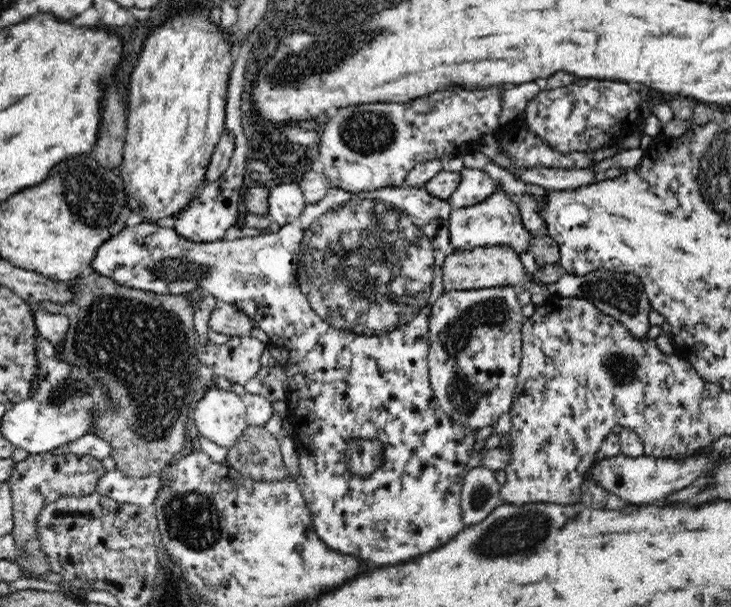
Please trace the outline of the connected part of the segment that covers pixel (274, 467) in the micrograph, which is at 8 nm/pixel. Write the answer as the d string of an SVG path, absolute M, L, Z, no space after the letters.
M264 425L246 426L228 448L226 463L254 480L276 482L288 474L278 439Z

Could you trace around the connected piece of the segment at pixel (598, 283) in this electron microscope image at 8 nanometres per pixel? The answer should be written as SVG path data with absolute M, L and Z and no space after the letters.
M526 248L526 250L522 250L519 253L519 257L531 281L540 287L546 287L552 296L560 295L563 297L584 298L584 300L588 300L594 304L603 314L627 326L636 338L647 336L650 326L649 315L652 306L645 291L645 284L635 274L598 268L598 270L592 270L592 272L582 274L582 276L564 273L558 279L558 282L546 284L546 282L538 280L538 276L536 276L539 266L535 262L535 256L532 254L532 251Z

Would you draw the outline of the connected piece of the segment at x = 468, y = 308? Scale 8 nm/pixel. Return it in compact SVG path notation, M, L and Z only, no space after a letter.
M515 287L453 290L442 293L436 299L430 313L429 381L440 408L450 418L478 430L492 426L503 412L511 410L522 358L521 328L525 320Z

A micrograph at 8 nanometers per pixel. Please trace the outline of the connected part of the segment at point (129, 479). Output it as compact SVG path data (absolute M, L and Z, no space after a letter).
M120 469L105 470L98 476L94 493L120 503L150 506L156 500L156 492L162 486L160 475L147 477L126 476Z

